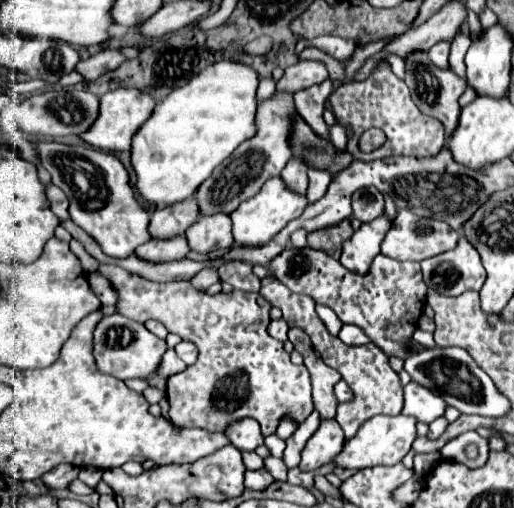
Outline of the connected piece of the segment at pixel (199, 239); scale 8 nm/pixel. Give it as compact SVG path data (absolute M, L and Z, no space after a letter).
M226 213L202 215L186 231L186 239L190 243L190 249L198 251L198 253L210 253L210 251L234 245L230 215L226 215Z

